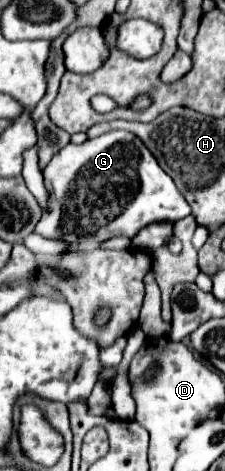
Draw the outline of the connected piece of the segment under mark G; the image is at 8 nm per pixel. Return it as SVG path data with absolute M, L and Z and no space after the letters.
M114 130L82 144L68 144L54 154L42 174L50 194L48 210L42 210L42 218L34 228L34 234L42 238L94 246L110 238L132 238L152 222L176 222L190 214L190 206L172 178L132 132Z

